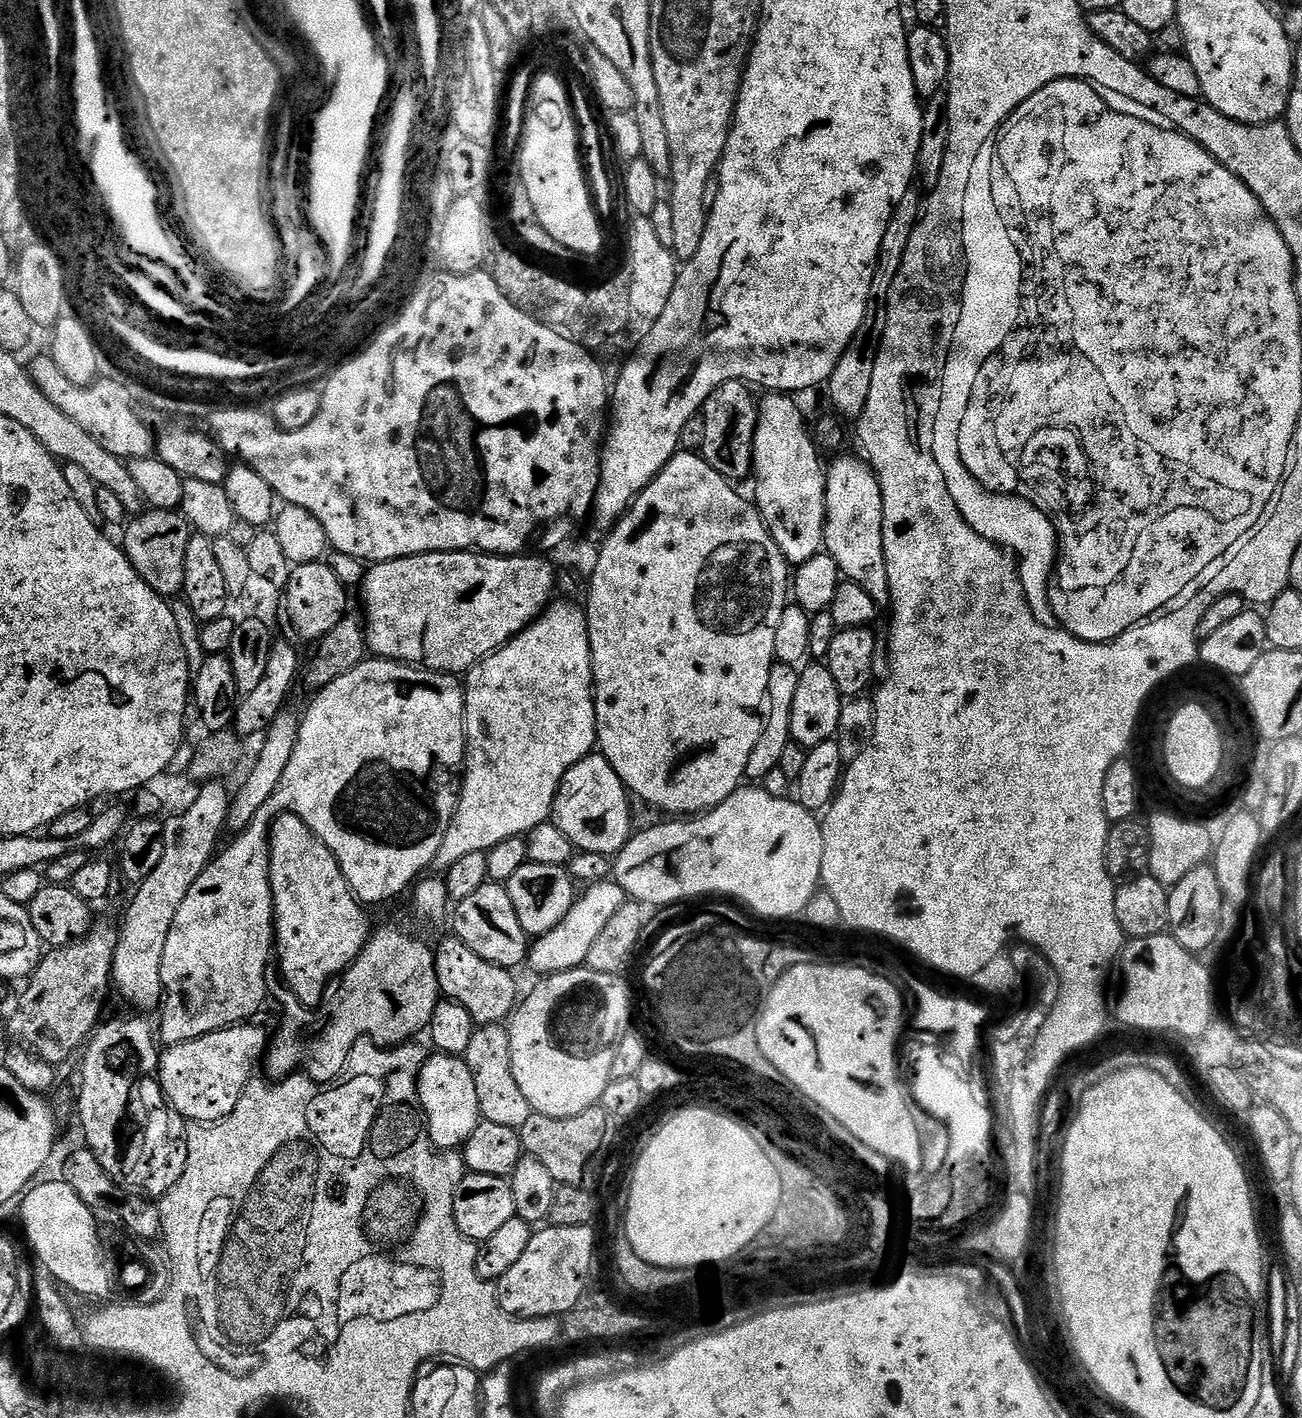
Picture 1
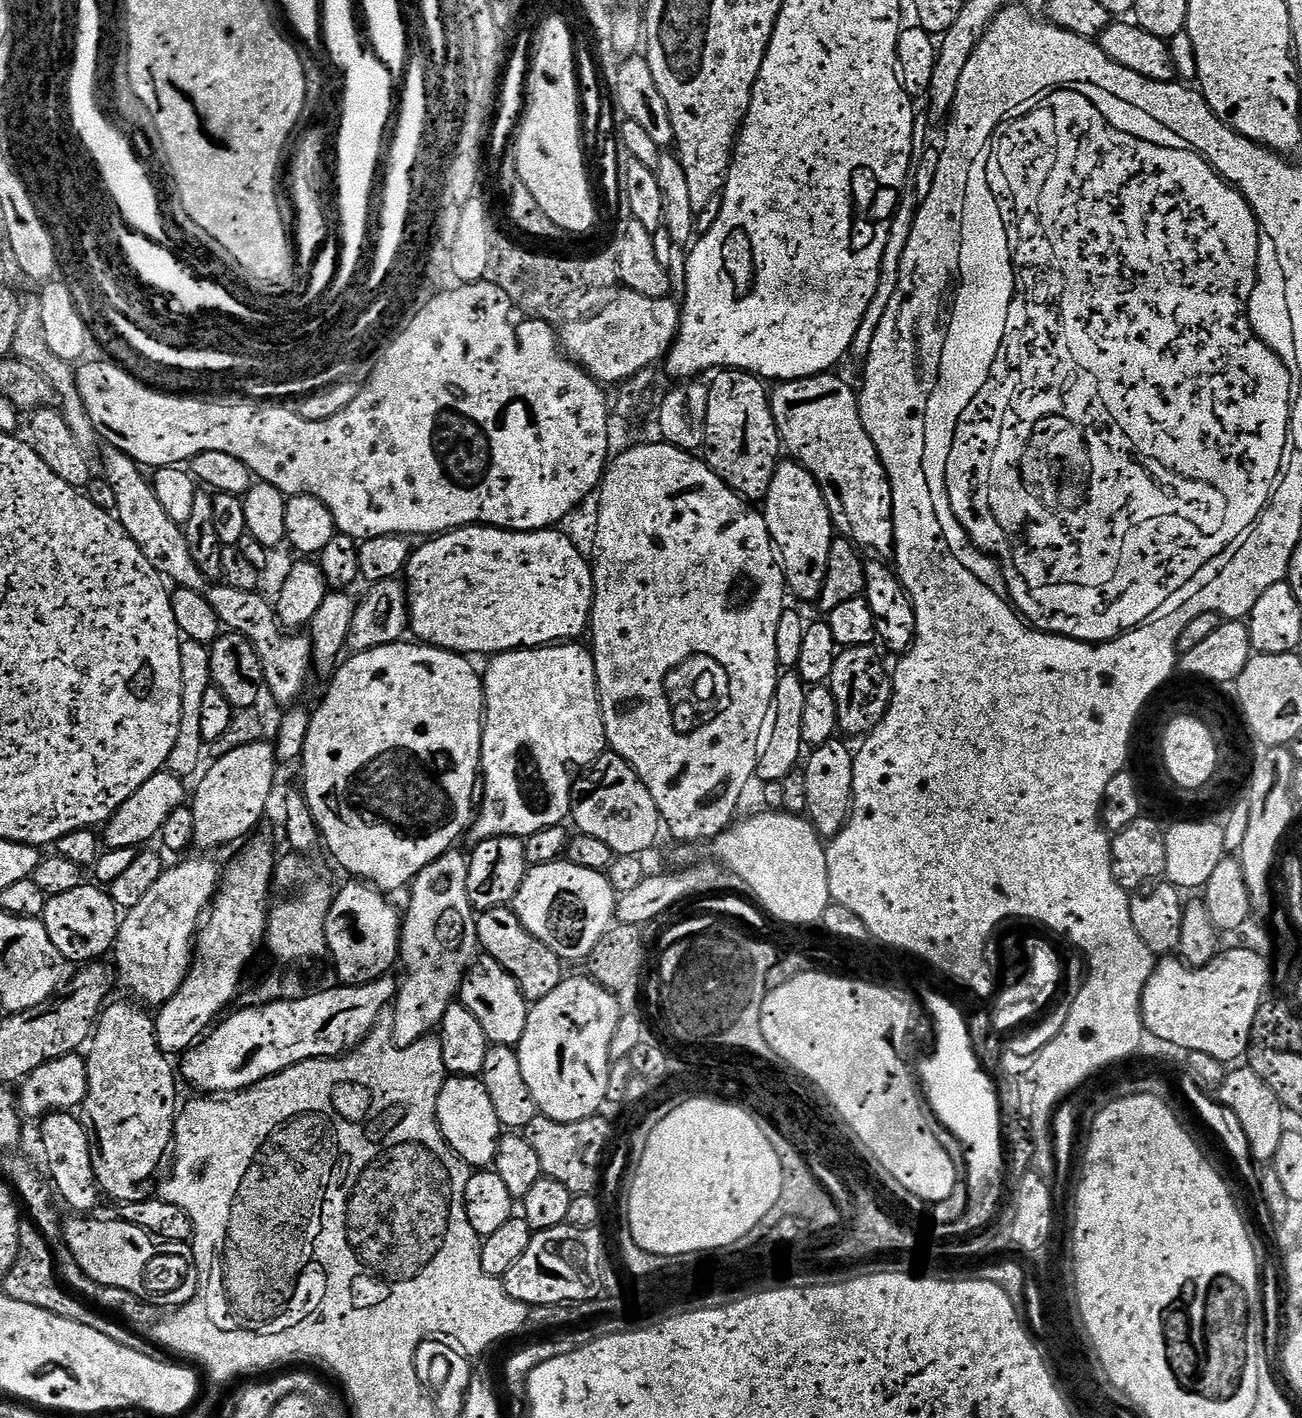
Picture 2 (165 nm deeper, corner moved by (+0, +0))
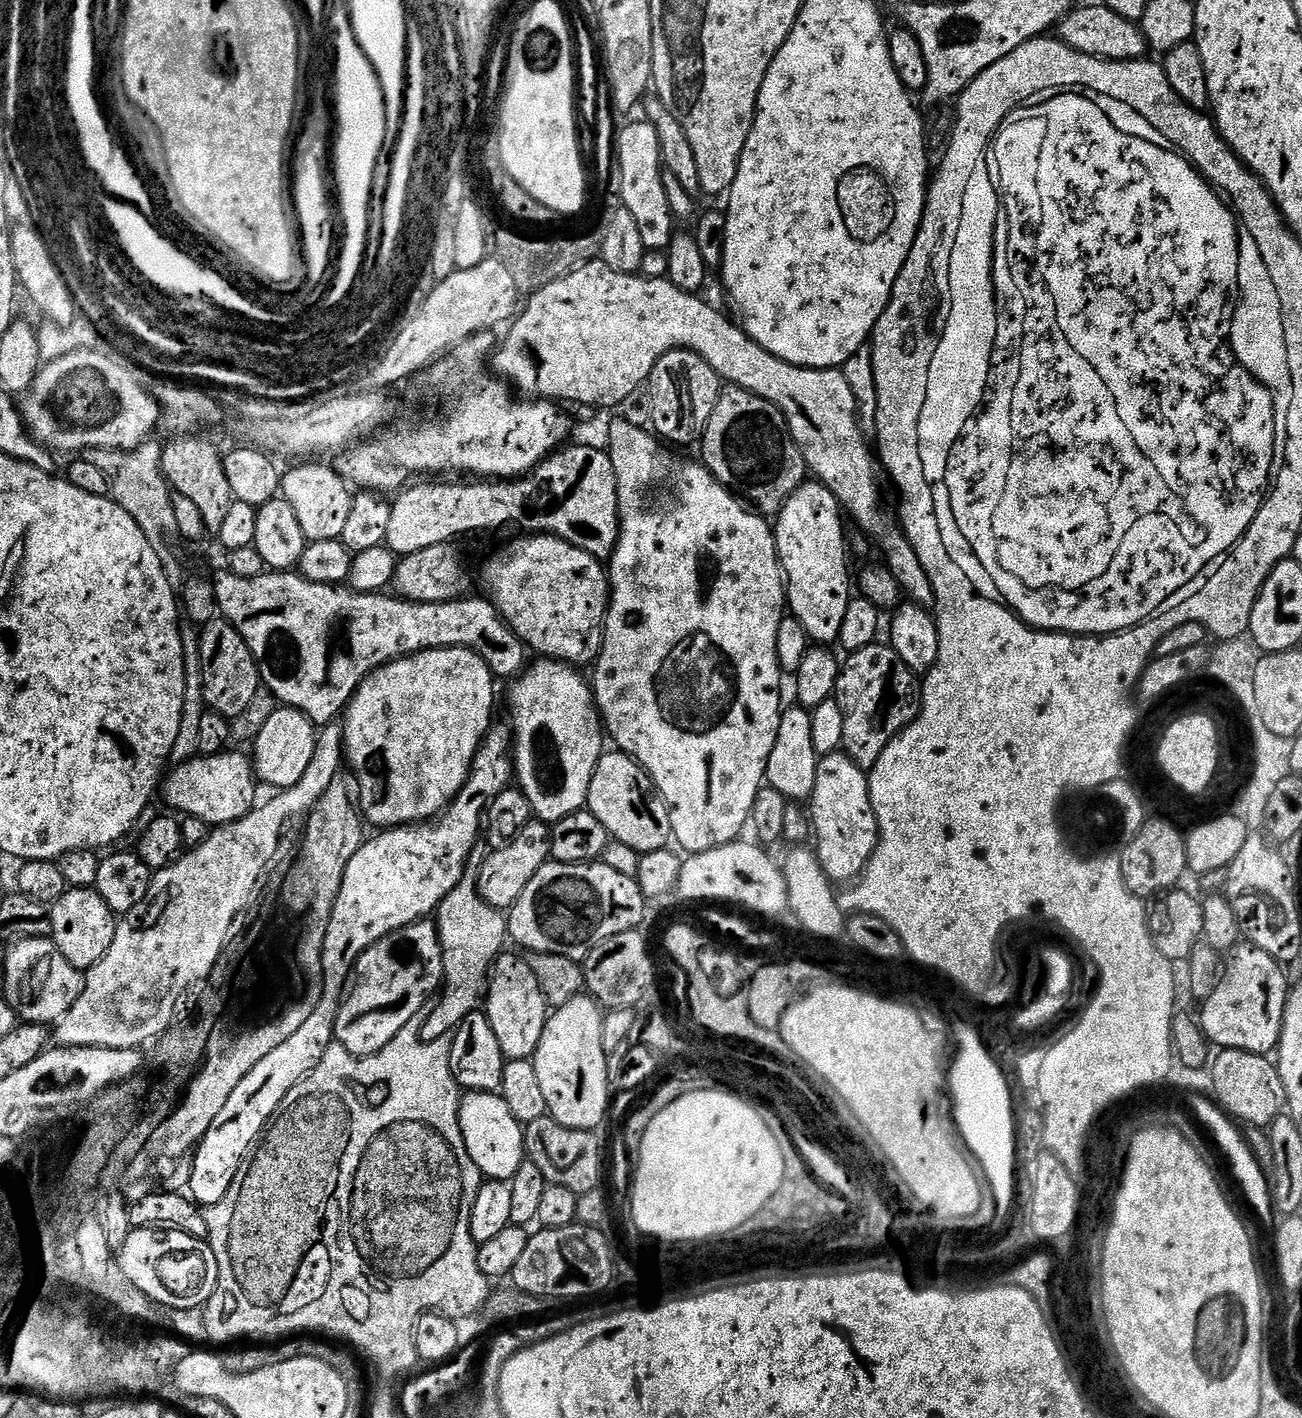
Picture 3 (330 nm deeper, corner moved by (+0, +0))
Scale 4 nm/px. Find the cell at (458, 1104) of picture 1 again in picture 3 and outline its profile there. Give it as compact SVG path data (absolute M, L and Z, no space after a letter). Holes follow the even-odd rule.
M468 1092L460 1102L460 1125L466 1150L470 1150L470 1158L474 1158L481 1177L510 1182L518 1174L518 1166L526 1158L524 1125L510 1114L510 1106L497 1093Z

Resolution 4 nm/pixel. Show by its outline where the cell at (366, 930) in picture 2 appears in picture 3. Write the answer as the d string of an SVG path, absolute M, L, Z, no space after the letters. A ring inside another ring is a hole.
M496 722L489 728L488 735L480 743L480 749L476 751L472 768L468 772L468 781L464 783L460 793L452 799L452 803L435 817L434 822L409 824L377 831L375 833L377 836L369 835L360 845L358 854L350 858L350 866L346 866L346 874L342 878L342 890L338 890L338 902L334 902L334 914L330 914L326 942L322 946L322 998L318 1006L314 1008L314 1014L306 1018L301 1029L292 1034L286 1042L282 1042L273 1053L262 1058L262 1061L258 1062L254 1069L242 1078L237 1089L230 1094L225 1108L218 1114L218 1117L214 1118L210 1130L197 1144L193 1155L194 1162L190 1164L190 1185L188 1187L189 1195L197 1205L209 1208L217 1205L226 1196L226 1192L233 1185L234 1178L243 1169L253 1146L259 1141L278 1106L281 1105L282 1099L286 1098L298 1082L311 1075L325 1056L326 1050L334 1043L337 1016L343 1004L347 984L353 979L360 955L368 948L373 948L376 943L394 930L405 928L407 924L412 924L415 920L431 917L439 909L446 894L450 894L450 890L454 890L454 886L462 882L470 854L481 839L482 821L485 819L492 800L508 790L514 780L514 732L507 723L505 724Z

